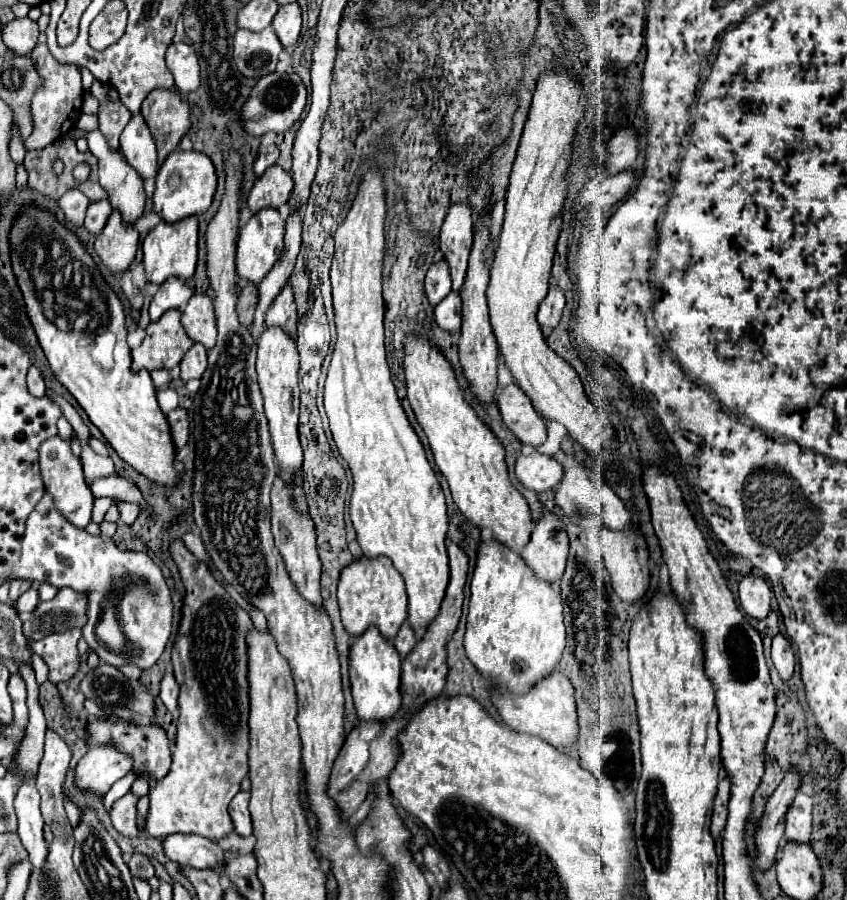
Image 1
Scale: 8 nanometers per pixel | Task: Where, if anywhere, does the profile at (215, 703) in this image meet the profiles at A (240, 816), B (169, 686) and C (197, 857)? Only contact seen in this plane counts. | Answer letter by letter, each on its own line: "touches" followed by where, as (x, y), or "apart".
A: touches (229, 813)
B: touches (178, 691)
C: touches (189, 833)

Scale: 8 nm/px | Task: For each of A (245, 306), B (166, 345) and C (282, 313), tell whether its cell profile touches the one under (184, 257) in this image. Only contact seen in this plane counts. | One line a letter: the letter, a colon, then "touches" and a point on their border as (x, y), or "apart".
A: apart
B: apart
C: apart

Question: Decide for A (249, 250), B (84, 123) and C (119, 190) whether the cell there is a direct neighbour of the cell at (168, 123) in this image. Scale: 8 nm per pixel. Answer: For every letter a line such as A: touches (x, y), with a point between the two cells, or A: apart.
A: apart
B: apart
C: apart

